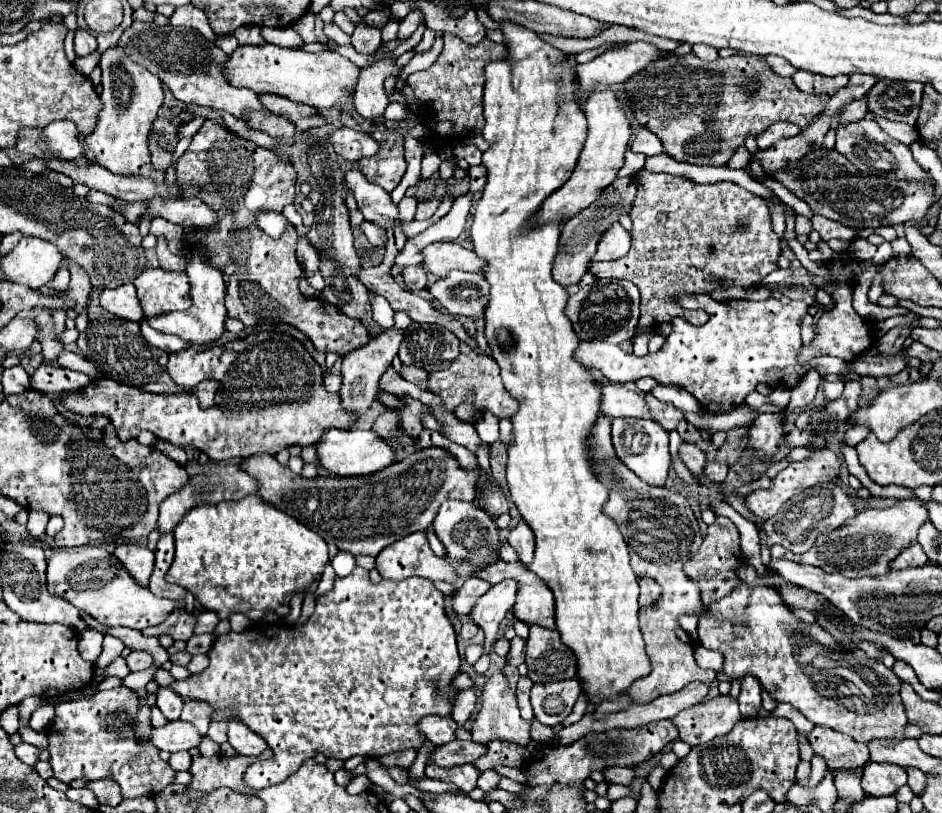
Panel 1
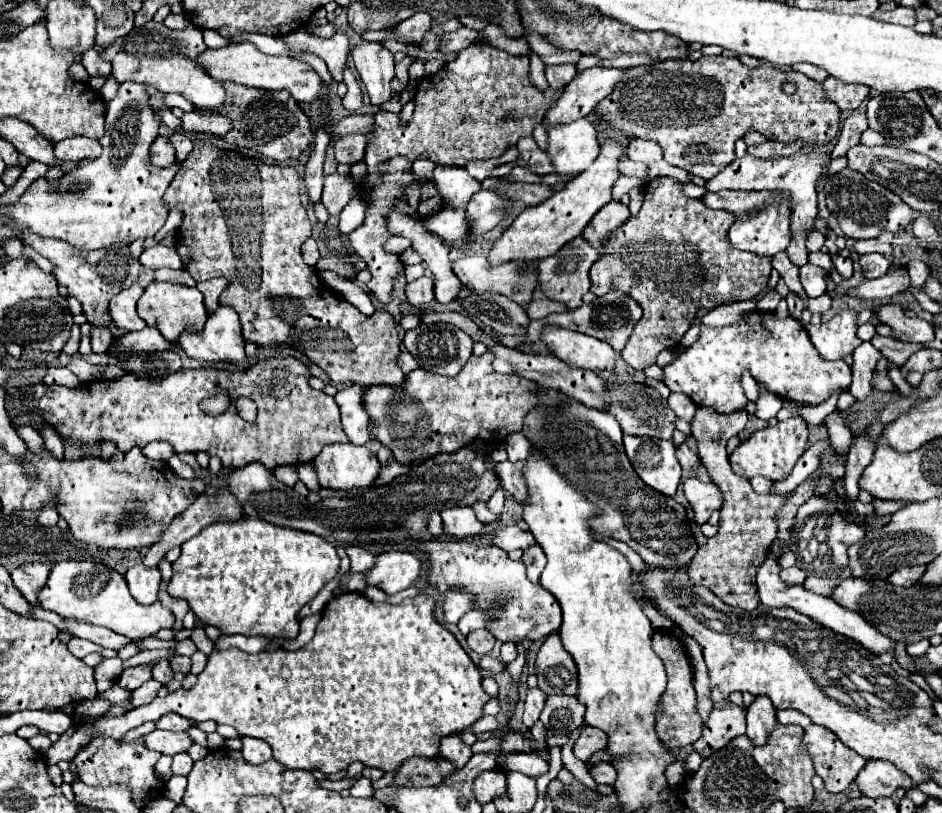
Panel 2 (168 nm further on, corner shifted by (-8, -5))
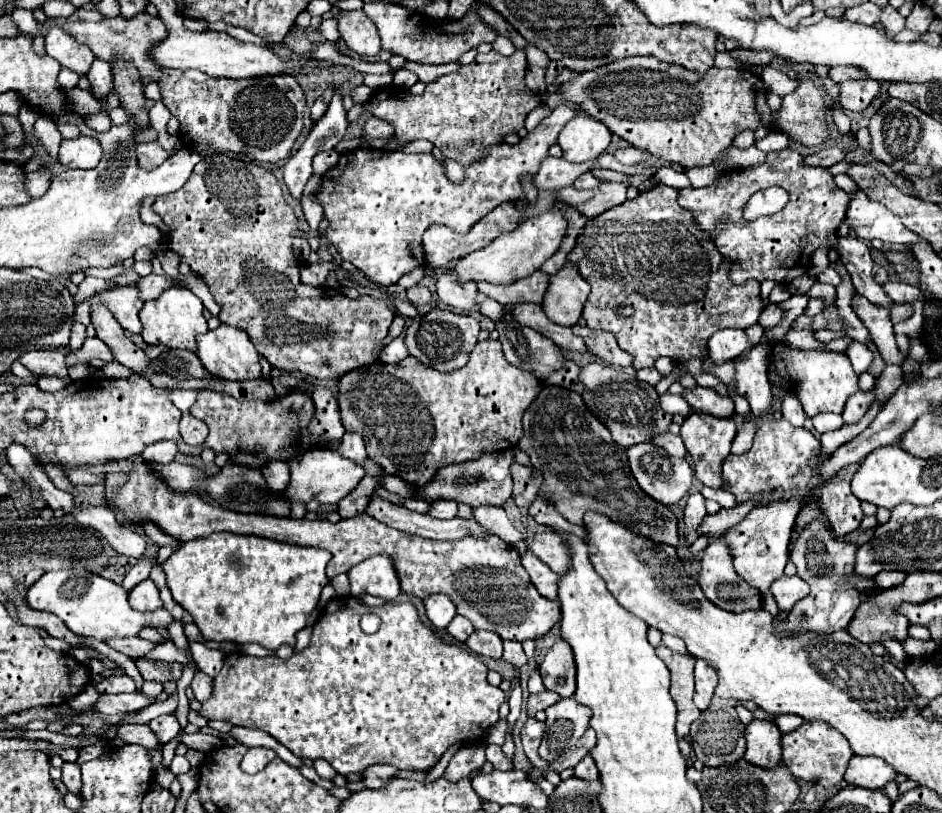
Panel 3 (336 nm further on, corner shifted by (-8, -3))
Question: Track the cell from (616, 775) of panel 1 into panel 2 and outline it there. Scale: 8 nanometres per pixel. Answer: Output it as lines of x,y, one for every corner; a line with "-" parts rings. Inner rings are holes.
596,763
596,765
588,765
588,771
592,775
592,779
596,783
606,783
606,785
614,785
616,781
616,771
612,767
612,763

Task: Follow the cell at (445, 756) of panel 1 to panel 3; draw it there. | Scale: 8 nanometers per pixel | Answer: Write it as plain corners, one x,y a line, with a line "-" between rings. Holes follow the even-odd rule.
372,765
362,773
362,779
368,789
382,789
394,779
396,773
398,769
394,765

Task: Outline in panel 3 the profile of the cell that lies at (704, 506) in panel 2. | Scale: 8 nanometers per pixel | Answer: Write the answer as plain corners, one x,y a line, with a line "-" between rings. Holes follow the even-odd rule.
700,491
696,493
690,493
688,497
688,503
686,503
686,509
684,509
684,523
686,523
686,539
688,539
688,545
692,545
698,537
698,527
700,523
704,521
706,517
706,507
704,507
704,495

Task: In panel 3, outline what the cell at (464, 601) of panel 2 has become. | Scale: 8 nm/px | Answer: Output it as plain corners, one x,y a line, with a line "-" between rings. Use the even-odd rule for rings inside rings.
438,593
438,595
430,595
424,599
426,605
426,615
428,619
434,623
434,627
444,629
448,627
448,623
454,619
456,615
456,605
450,601
450,597

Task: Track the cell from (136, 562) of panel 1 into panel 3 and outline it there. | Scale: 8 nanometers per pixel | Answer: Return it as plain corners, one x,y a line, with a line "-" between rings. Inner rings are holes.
152,579
140,581
138,587
134,587
134,589
130,591
130,605
132,605
134,609
138,609
138,611
154,611
154,609
162,607
158,587
154,585

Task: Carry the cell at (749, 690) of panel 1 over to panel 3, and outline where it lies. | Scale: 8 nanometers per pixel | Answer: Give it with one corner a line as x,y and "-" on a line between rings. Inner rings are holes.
752,719
746,725
746,755
744,759
760,765
760,767
774,767
780,763
782,733
774,721
768,719

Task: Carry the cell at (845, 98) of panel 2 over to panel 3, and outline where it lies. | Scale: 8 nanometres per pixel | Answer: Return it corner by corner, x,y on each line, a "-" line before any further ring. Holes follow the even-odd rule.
850,79
840,83
840,105
848,111
862,111
878,95
880,81

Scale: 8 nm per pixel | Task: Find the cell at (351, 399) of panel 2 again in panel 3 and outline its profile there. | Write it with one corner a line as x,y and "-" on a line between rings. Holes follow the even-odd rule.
350,431
344,433
342,447
338,449
338,453
344,455
344,457
348,457
348,459
352,459
352,461
356,461
356,463
360,463
360,465
364,465
366,457
368,457
366,449
364,449
362,437
358,437
358,433
350,433

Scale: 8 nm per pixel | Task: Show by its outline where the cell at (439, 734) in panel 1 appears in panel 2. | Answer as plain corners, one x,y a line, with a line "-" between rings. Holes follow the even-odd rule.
450,735
450,737
442,739
440,753
444,759
450,759
450,763
454,763
456,769
462,769
468,763
468,759
472,757
472,749
468,745
464,745
458,735

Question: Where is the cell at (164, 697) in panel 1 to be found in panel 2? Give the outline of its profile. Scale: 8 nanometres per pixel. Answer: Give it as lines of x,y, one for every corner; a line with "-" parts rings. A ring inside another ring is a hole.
174,713
164,715
162,719
156,721
156,729
168,729
168,731
176,731
176,733
188,731
190,727
192,727
192,723
188,719
182,719
180,715
174,715

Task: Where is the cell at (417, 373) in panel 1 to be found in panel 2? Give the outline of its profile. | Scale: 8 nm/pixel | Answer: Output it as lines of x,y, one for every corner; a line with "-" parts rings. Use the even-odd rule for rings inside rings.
402,349
402,351
398,353
398,367
408,375
410,371
414,371
414,369
418,367
418,363
416,363
416,359
414,359
406,349

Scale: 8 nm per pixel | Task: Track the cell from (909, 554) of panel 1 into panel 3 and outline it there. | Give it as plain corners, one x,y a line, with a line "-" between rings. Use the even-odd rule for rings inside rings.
882,571
874,577
874,581
878,583
880,589
892,589
896,585
900,585
906,579
906,573
902,571

